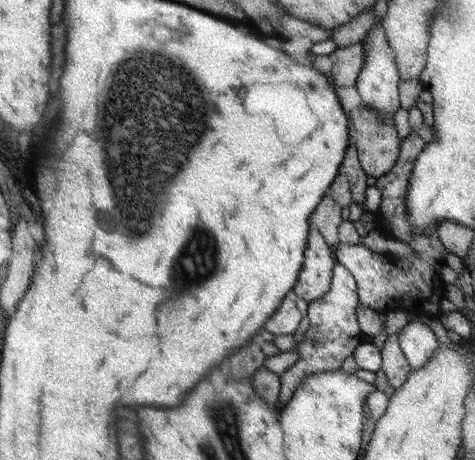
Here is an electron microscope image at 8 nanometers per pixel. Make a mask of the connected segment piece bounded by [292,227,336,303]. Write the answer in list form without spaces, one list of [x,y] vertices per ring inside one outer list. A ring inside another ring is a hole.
[[[313,227],[310,232],[302,274],[299,275],[299,280],[292,290],[295,297],[300,297],[308,303],[322,298],[328,292],[332,268],[336,262],[330,246],[318,229]]]

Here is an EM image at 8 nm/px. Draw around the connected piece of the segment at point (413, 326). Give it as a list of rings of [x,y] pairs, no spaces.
[[[410,321],[398,333],[398,343],[411,371],[422,369],[438,350],[436,333],[420,321]]]

